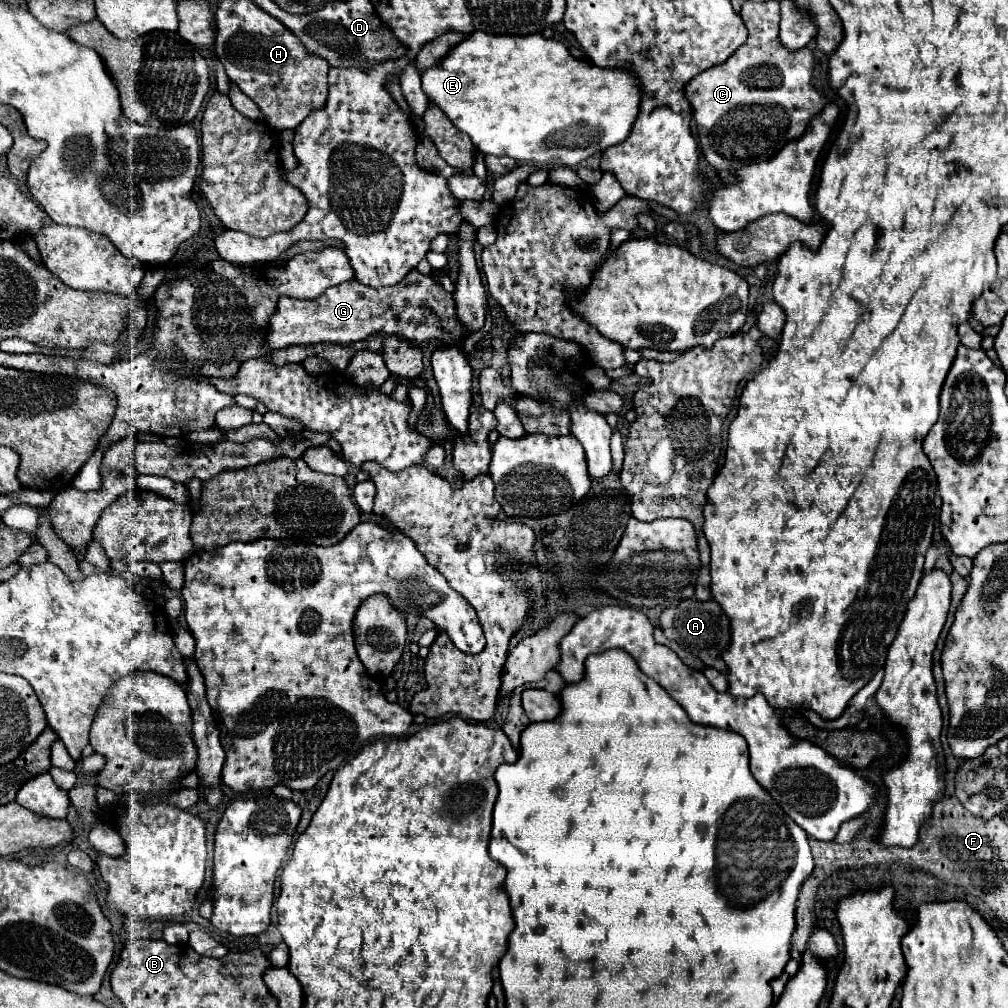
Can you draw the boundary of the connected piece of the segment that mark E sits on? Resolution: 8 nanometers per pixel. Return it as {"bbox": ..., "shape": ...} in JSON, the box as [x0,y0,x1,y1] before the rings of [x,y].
{"bbox":[422,32,642,168],"shape":[[[474,32],[474,34],[466,36],[464,42],[454,46],[450,50],[450,54],[440,60],[440,64],[436,64],[434,68],[422,72],[422,88],[424,88],[426,96],[430,98],[430,102],[438,104],[442,108],[442,112],[452,120],[452,124],[472,138],[474,146],[482,154],[512,156],[514,160],[530,160],[530,162],[534,162],[538,166],[546,166],[546,168],[554,168],[554,166],[548,166],[548,164],[576,166],[578,162],[590,158],[594,152],[604,152],[610,146],[622,144],[628,138],[628,134],[630,134],[630,130],[632,130],[632,126],[636,122],[636,116],[640,112],[640,96],[642,96],[642,92],[640,92],[642,82],[640,82],[640,78],[634,72],[628,72],[626,68],[598,68],[598,66],[594,66],[594,64],[590,64],[586,60],[576,60],[562,42],[544,38],[542,34],[496,36],[496,34],[486,34],[486,32]]]}

